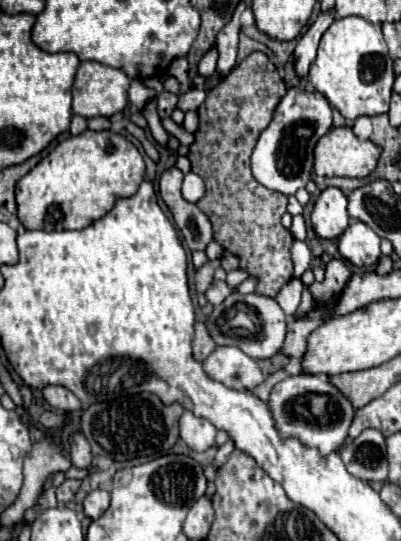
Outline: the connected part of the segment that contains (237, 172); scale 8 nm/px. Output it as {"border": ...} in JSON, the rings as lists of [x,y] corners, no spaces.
{"border":[[[252,52],[246,56],[206,98],[206,102],[198,108],[200,114],[200,130],[196,132],[196,142],[190,146],[190,162],[192,172],[204,178],[206,182],[206,196],[198,202],[198,208],[210,218],[214,228],[214,240],[240,260],[240,268],[248,272],[248,276],[258,278],[256,294],[264,296],[276,296],[280,288],[292,280],[292,258],[290,258],[290,246],[294,242],[290,230],[286,230],[280,224],[282,214],[286,212],[286,196],[268,190],[262,184],[258,184],[250,172],[250,154],[254,150],[254,144],[264,128],[268,128],[274,108],[278,106],[280,98],[286,94],[286,86],[276,70],[276,66],[268,60],[262,52]]]}

